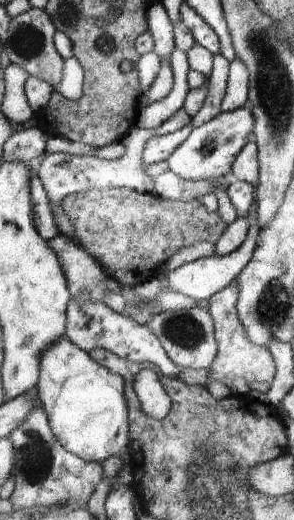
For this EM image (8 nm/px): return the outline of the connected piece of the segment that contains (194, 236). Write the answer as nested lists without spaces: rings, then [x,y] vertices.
[[[129,188],[91,189],[85,193],[69,195],[63,205],[67,209],[67,215],[73,221],[81,247],[100,262],[109,276],[129,287],[143,285],[146,281],[155,282],[157,273],[163,272],[169,259],[183,251],[185,247],[197,245],[201,241],[215,244],[227,231],[225,218],[219,212],[209,212],[201,200],[186,202],[167,200],[155,194],[138,192]]]

